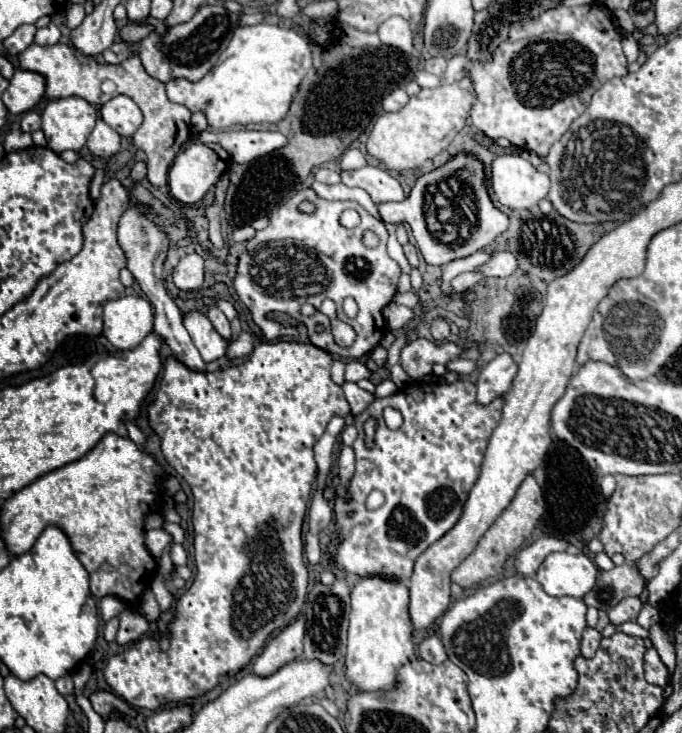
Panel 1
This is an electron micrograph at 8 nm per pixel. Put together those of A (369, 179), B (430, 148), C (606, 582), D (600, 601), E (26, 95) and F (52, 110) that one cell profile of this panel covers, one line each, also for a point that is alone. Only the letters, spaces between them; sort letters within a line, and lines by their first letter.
A
B
C D
E
F

